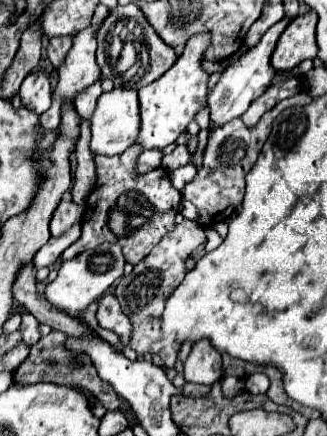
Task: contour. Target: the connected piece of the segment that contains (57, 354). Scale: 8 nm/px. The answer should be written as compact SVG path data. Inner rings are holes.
M50 331L46 337L42 337L36 345L32 345L28 359L22 363L22 385L32 383L56 383L66 387L82 387L90 391L108 411L122 411L128 413L128 405L120 401L120 397L114 393L112 385L102 381L92 365L92 359L86 353L72 353L66 349L66 335L62 331Z

